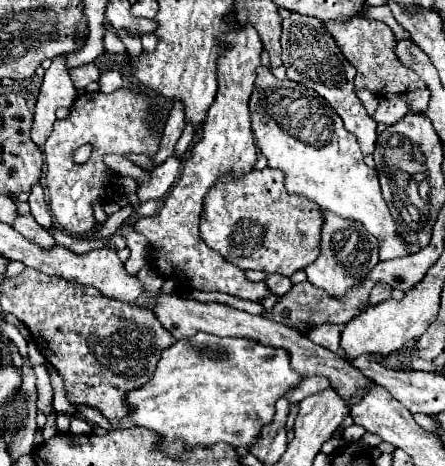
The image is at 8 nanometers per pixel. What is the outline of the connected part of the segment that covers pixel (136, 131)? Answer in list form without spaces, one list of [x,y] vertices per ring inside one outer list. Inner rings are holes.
[[[119,89],[115,93],[83,93],[75,99],[71,113],[67,119],[57,121],[53,133],[49,135],[45,143],[45,159],[47,159],[47,189],[49,189],[49,201],[55,221],[71,235],[85,237],[95,229],[95,217],[91,203],[95,199],[105,201],[105,197],[113,191],[113,183],[119,175],[107,175],[111,169],[105,167],[103,157],[109,153],[127,155],[127,153],[143,153],[153,155],[159,145],[159,125],[157,121],[149,119],[149,97],[133,93],[129,89]],[[89,143],[93,147],[91,157],[87,163],[77,165],[73,161],[73,151],[79,145]]]

